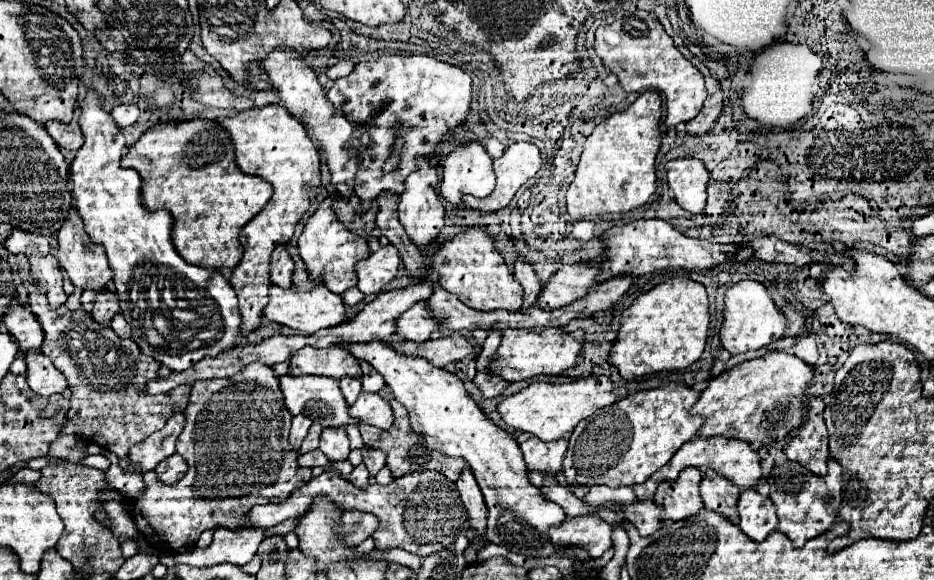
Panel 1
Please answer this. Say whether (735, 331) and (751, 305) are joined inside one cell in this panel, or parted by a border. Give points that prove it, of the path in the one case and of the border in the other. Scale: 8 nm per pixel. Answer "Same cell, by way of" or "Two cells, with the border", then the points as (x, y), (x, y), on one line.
Same cell, by way of (742, 316)

